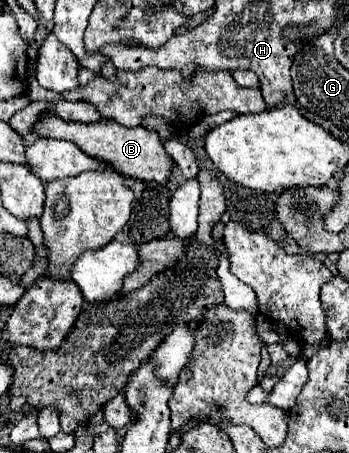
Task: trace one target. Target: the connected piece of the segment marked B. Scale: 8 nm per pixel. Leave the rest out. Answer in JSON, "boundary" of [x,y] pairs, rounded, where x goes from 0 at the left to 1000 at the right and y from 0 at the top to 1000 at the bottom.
{"boundary":[[[146,247],[146,252],[117,252],[112,256],[112,265],[95,274],[95,291],[106,300],[117,300],[117,305],[181,305],[181,309],[215,313],[244,340],[324,366],[352,389],[473,406],[473,397],[490,384],[496,353],[467,331],[461,309],[450,305],[444,291],[427,291],[427,287],[415,287],[404,278],[364,283],[352,274],[312,269],[312,265],[289,265],[289,269],[272,269],[272,274],[186,269],[181,260],[152,256],[152,247]]]}

